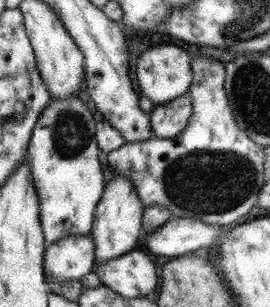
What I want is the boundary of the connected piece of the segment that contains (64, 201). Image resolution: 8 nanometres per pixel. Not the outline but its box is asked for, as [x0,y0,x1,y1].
[25,96,107,243]

